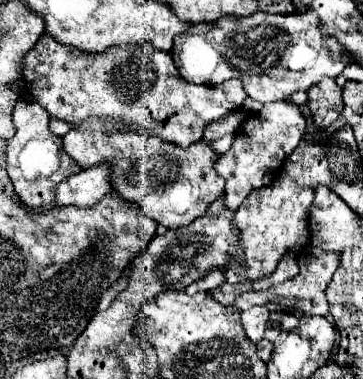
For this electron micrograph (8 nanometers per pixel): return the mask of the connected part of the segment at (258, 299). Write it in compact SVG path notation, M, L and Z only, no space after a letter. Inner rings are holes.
M305 247L299 253L299 267L301 267L301 271L299 271L297 277L293 277L289 281L283 281L281 285L277 285L273 289L265 289L261 293L243 293L241 297L237 297L235 307L245 311L245 309L255 307L255 305L277 303L277 305L295 309L299 315L323 315L325 317L329 313L329 305L327 305L327 299L325 299L325 287L329 285L337 265L339 265L337 253L323 251L323 249L317 249L317 247Z

